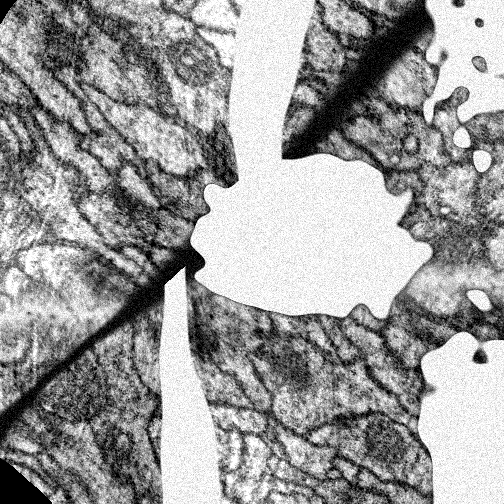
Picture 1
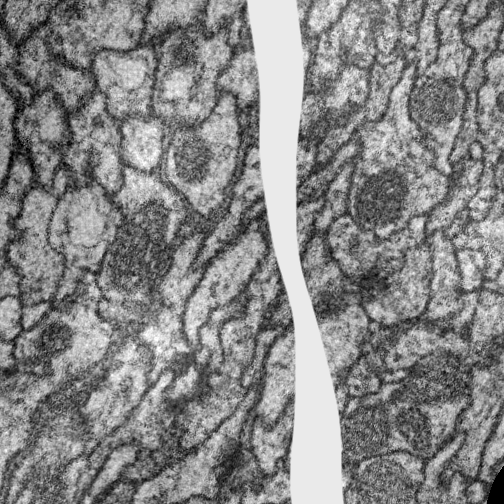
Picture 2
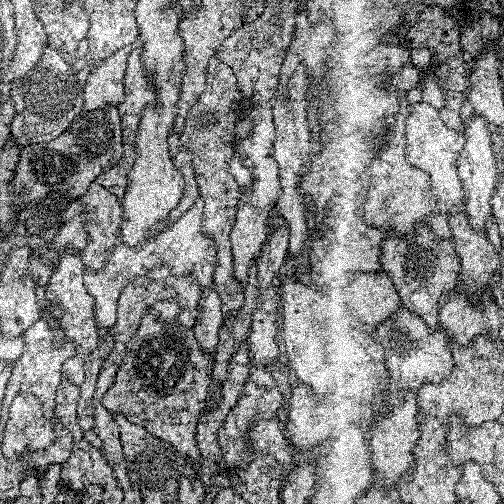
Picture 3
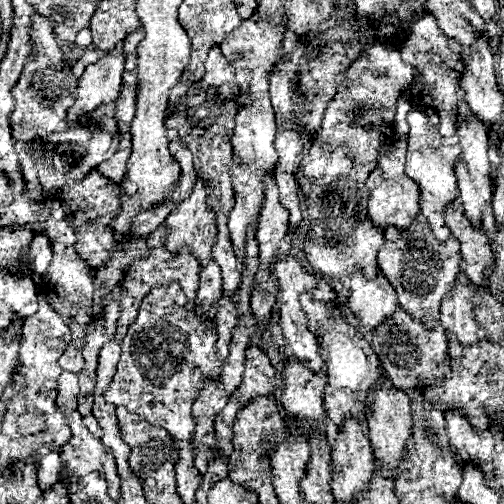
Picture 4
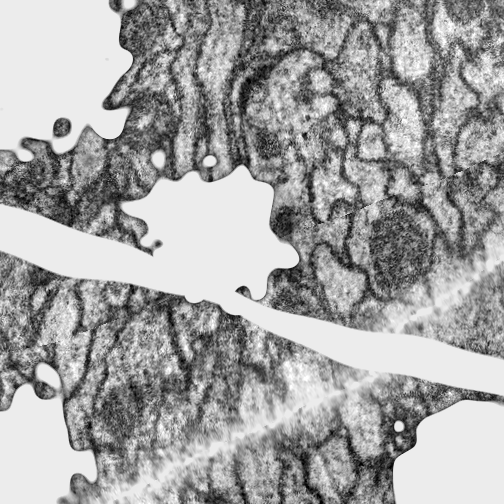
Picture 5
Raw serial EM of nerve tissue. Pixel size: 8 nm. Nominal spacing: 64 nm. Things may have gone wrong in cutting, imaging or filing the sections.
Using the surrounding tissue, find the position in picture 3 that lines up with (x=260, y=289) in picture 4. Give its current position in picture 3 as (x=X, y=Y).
(x=260, y=300)

